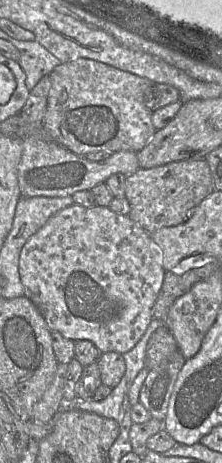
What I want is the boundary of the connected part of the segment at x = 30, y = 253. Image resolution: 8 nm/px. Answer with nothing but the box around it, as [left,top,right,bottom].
[19,203,166,354]

